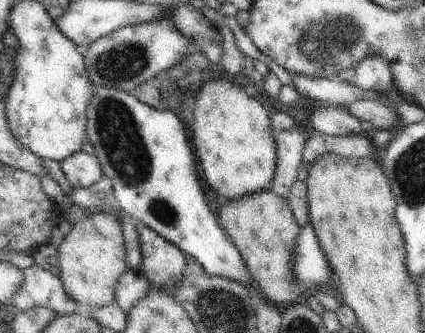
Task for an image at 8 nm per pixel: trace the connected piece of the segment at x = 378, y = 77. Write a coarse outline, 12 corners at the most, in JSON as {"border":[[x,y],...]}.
{"border":[[379,56],[362,60],[345,76],[366,92],[386,92],[393,73]]}

